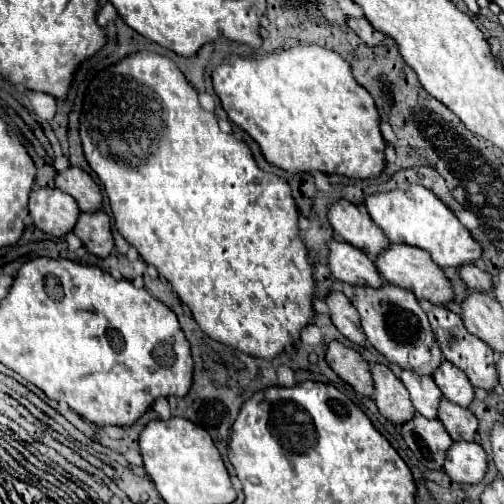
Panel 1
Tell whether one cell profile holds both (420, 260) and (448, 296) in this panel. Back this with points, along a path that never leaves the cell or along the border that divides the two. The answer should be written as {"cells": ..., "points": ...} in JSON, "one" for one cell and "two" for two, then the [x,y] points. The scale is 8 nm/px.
{"cells":"one","points":[[437,279]]}

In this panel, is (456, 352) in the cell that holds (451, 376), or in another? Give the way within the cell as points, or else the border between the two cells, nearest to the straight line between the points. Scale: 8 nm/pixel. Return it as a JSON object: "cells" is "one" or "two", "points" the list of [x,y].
{"cells":"two","points":[[443,359],[452,362],[454,366],[465,372],[472,386],[475,387]]}

